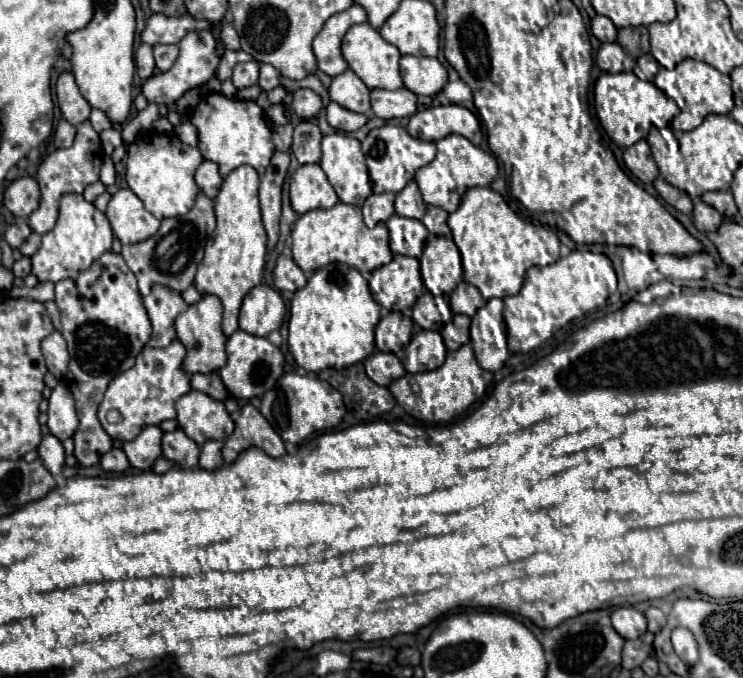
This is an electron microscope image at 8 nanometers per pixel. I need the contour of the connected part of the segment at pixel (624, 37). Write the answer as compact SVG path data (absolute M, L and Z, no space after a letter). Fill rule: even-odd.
M644 26L636 28L620 28L618 30L618 44L624 48L624 52L632 58L638 58L646 52L650 52L648 44L648 30Z

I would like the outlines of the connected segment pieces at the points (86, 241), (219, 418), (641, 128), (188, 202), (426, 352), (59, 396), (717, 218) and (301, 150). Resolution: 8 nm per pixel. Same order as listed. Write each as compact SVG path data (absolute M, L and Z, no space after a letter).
M66 194L60 200L60 216L56 226L42 236L40 250L32 256L32 274L40 282L60 282L66 278L76 278L80 272L86 272L104 252L110 250L114 234L108 226L108 220L94 204L86 202L78 194Z
M190 390L176 402L178 426L192 438L198 446L208 440L226 440L234 422L230 420L222 402L200 394L198 390Z
M634 72L600 74L594 86L594 106L596 106L596 114L602 128L620 148L628 148L636 144L638 140L644 140L652 126L656 128L668 126L672 118L680 112L680 108L676 106L672 98L660 92L652 82L640 80Z
M148 134L140 136L128 146L126 162L126 182L130 190L142 200L144 208L152 212L158 220L176 218L186 214L198 194L194 182L194 172L202 162L198 148L188 146L176 138L176 134Z
M422 330L412 336L412 342L404 348L404 368L410 374L428 372L442 366L446 358L446 346L438 332Z
M60 382L50 396L48 408L48 428L50 434L58 440L72 438L76 432L76 412L74 412L74 398L64 382Z
M704 202L694 204L692 216L694 216L694 226L700 232L714 232L722 224L722 216L718 214L718 210L708 206L708 204L704 204Z
M302 120L294 128L294 142L292 142L292 154L300 164L312 164L320 162L320 140L322 132L312 120Z

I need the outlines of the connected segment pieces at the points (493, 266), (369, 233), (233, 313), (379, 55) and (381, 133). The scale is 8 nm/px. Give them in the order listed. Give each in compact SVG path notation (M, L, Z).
M476 186L468 190L462 198L460 208L448 216L448 226L462 256L464 280L468 284L474 284L486 300L518 294L520 288L524 286L528 268L546 266L558 260L560 250L558 236L540 224L522 220L504 202L504 198L488 186L486 188Z
M342 202L328 210L310 210L302 214L292 228L292 258L306 274L330 262L342 262L366 274L392 260L392 252L388 250L388 228L384 222L378 222L370 230L362 222L360 208Z
M240 166L224 178L224 184L214 200L214 212L218 226L206 244L206 256L198 264L194 286L200 294L218 296L224 306L222 330L230 338L238 330L238 312L242 298L260 284L264 258L266 258L266 230L262 226L260 206L258 206L258 186L260 178L252 166Z
M356 24L348 30L348 34L342 40L342 56L348 62L348 68L372 90L372 88L386 88L386 90L398 90L402 86L402 78L398 72L400 52L394 44L388 44L378 30L372 30L370 24Z
M386 124L382 128L374 128L368 132L366 140L362 142L362 152L366 156L366 166L370 172L374 194L384 194L384 192L398 194L414 178L414 172L418 168L434 160L436 146L434 142L414 140L404 128L398 125Z

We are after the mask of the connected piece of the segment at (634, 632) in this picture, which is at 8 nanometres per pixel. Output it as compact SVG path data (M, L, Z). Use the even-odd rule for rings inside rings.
M622 606L612 612L612 626L622 638L640 638L646 632L646 616L632 606Z

